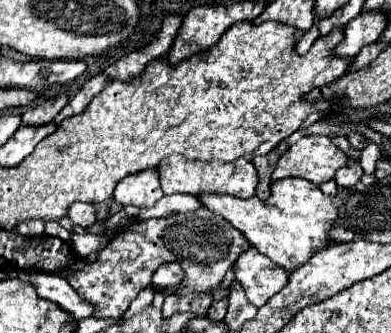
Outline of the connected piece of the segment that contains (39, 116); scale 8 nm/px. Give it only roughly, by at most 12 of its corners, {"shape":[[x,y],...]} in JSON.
{"shape":[[66,94],[22,114],[22,124],[48,124],[66,106]]}

